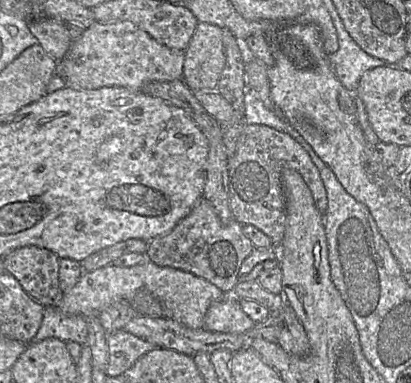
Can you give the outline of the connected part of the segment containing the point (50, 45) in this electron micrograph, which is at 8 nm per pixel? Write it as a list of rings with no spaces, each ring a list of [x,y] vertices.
[[[45,19],[28,23],[30,32],[37,38],[38,44],[54,60],[63,59],[71,45],[71,39],[62,21]]]

